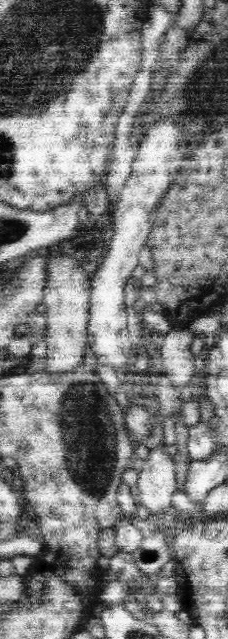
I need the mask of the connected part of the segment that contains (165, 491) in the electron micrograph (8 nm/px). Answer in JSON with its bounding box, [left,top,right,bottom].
[136,443,177,514]

